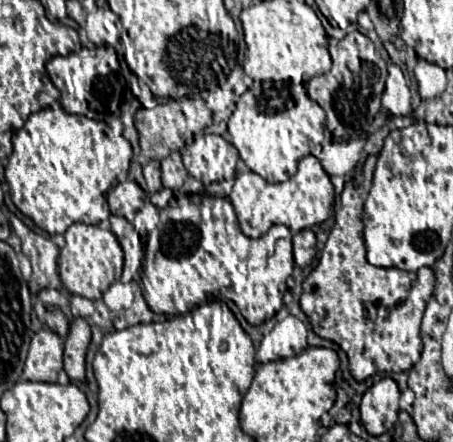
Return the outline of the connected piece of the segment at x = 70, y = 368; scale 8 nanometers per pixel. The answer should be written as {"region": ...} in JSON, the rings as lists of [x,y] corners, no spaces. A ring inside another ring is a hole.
{"region":[[[76,317],[64,347],[64,371],[72,381],[86,381],[86,349],[90,343],[90,325]]]}

